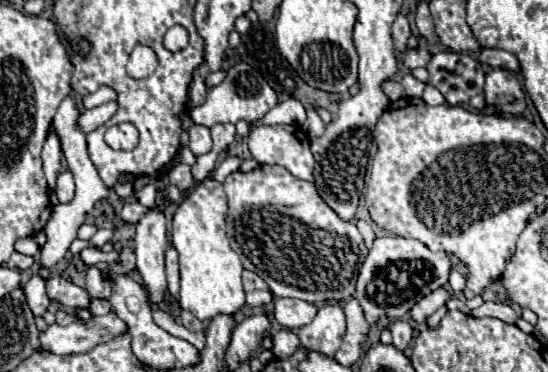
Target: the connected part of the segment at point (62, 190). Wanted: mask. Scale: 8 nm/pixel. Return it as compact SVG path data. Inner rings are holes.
M63 170L57 178L57 196L59 196L59 202L69 202L69 198L73 198L73 190L75 190L75 184L73 184L73 174L69 170Z

